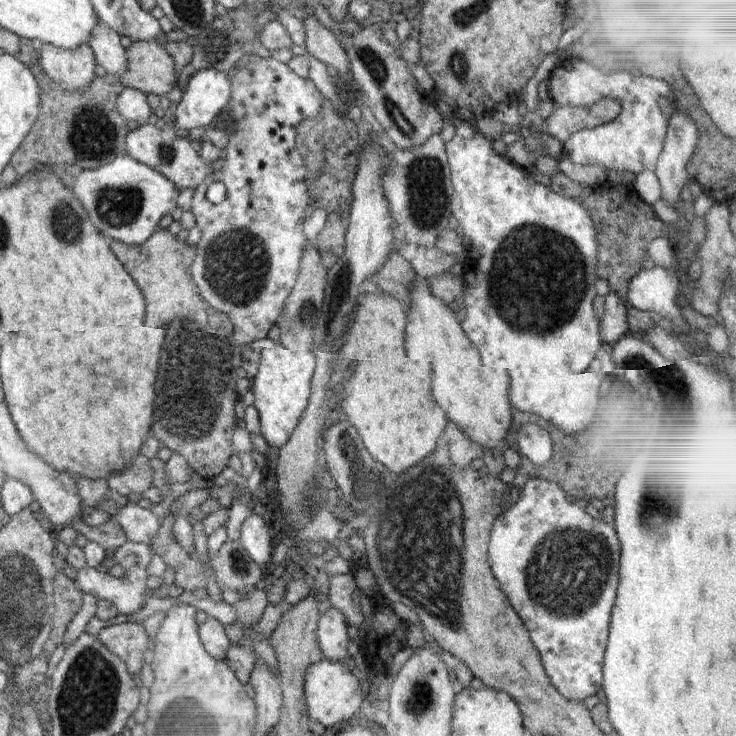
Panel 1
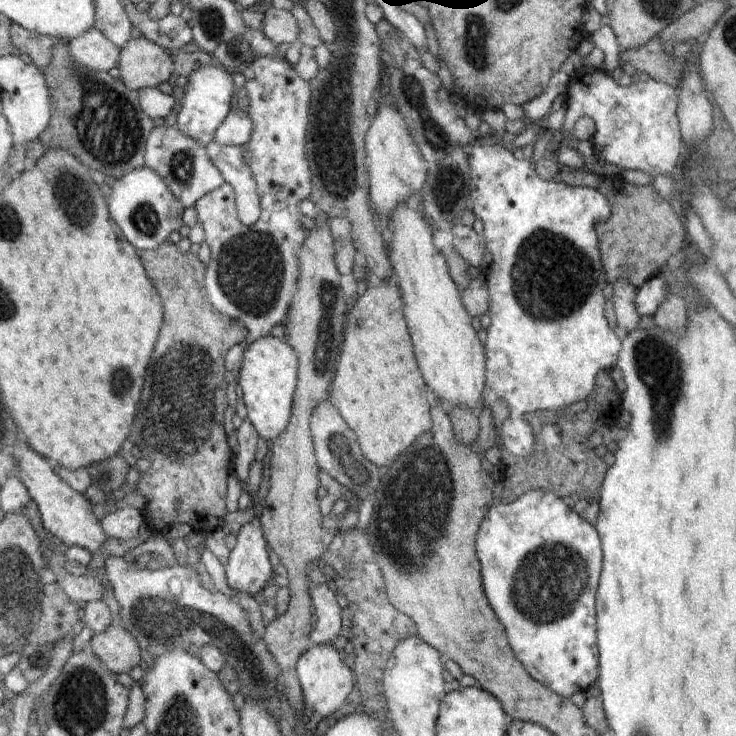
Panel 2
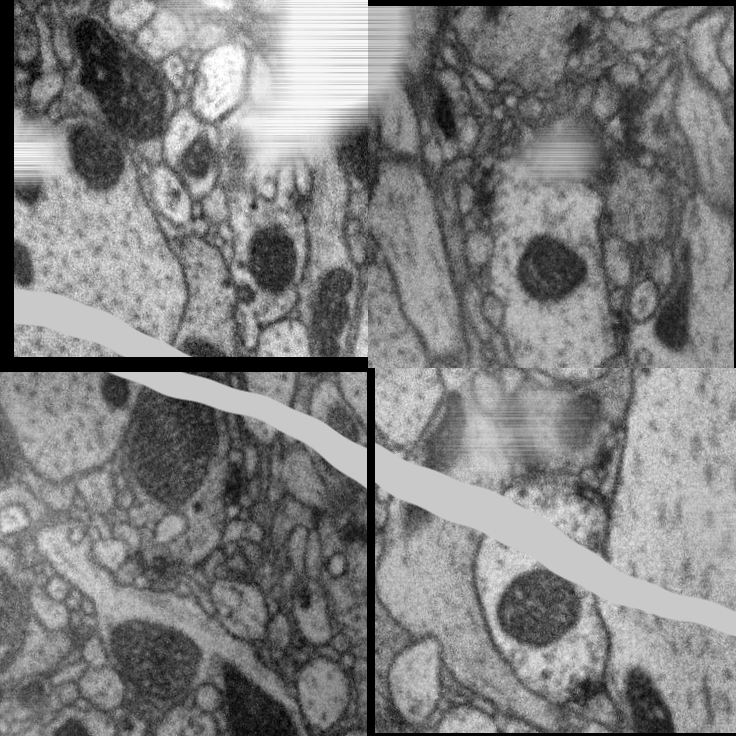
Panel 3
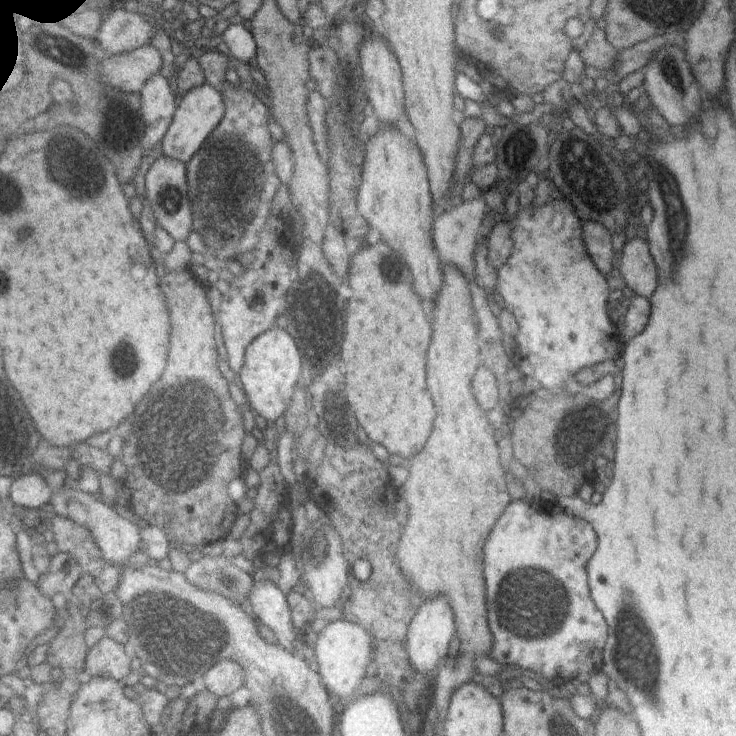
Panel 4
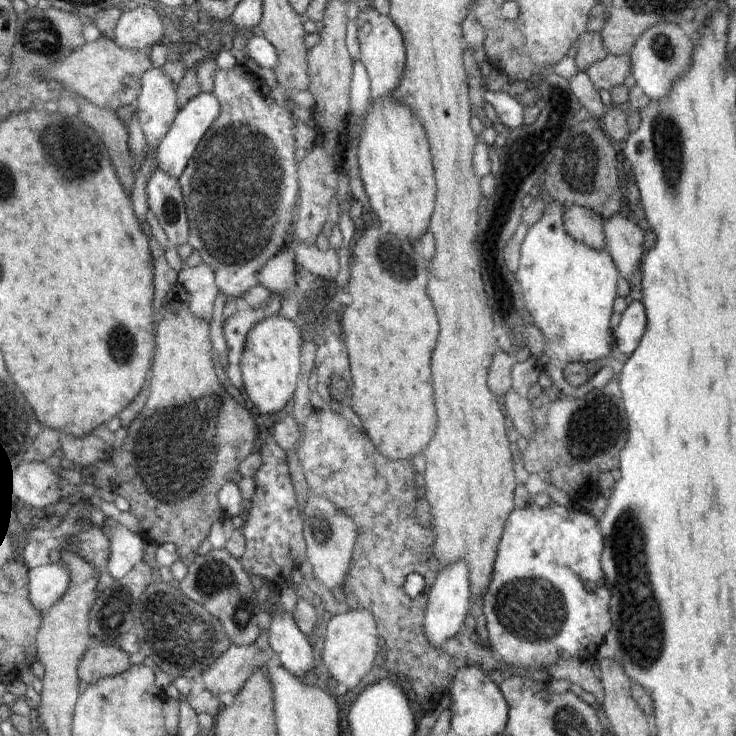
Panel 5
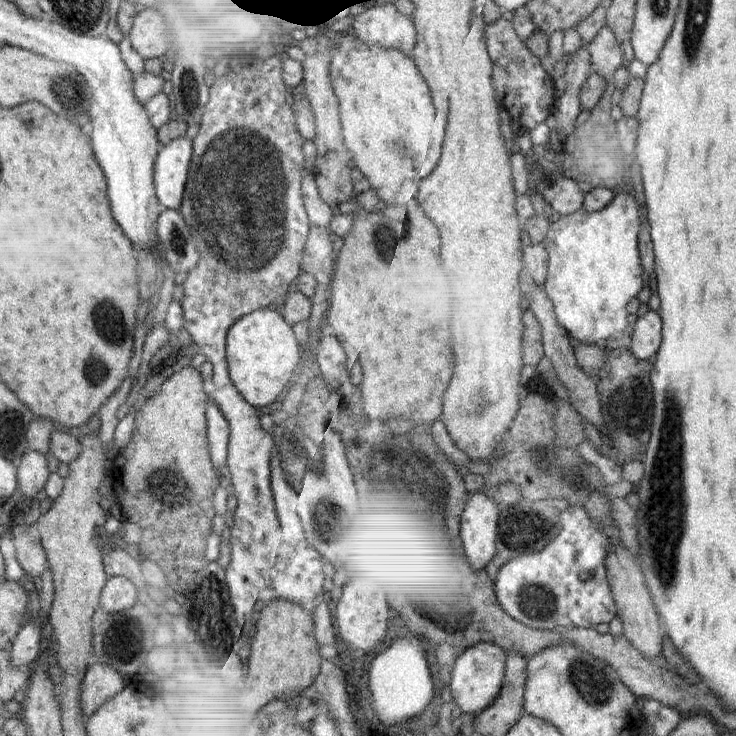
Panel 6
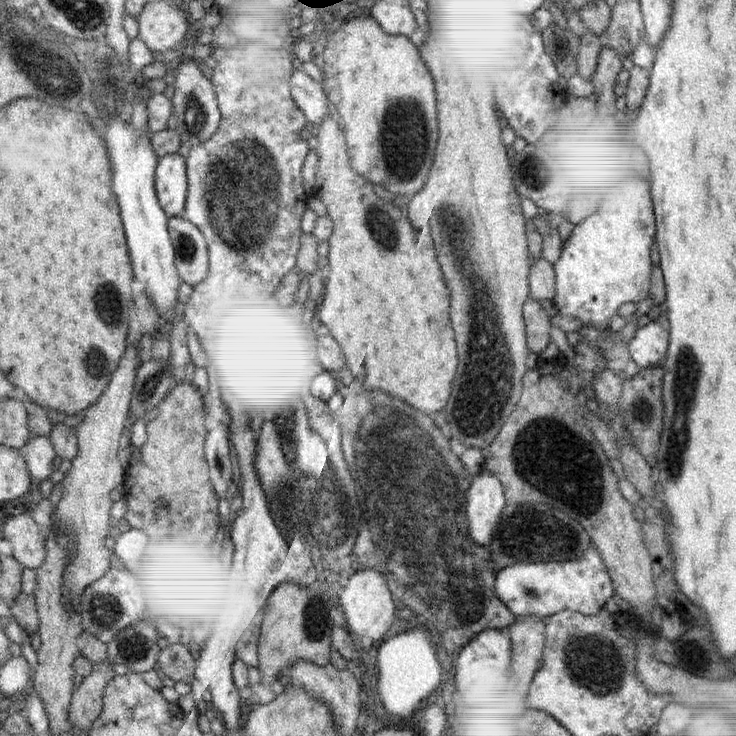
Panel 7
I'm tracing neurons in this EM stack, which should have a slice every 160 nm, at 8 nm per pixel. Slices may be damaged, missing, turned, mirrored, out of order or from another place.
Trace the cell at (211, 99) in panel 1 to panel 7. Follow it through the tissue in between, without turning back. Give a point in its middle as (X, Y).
(170, 176)

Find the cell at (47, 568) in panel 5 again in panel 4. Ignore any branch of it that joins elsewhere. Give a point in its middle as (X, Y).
(64, 572)

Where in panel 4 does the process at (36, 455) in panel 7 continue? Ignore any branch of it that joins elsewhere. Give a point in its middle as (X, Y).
(30, 491)

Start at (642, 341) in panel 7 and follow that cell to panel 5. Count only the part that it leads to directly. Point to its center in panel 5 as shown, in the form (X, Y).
(632, 328)

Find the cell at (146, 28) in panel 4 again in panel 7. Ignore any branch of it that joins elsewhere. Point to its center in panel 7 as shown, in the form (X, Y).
(162, 26)

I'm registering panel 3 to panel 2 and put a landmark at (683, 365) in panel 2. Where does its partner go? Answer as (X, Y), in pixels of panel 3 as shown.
(688, 353)

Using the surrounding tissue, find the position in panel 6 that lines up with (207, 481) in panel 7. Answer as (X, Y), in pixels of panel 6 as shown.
(207, 482)

